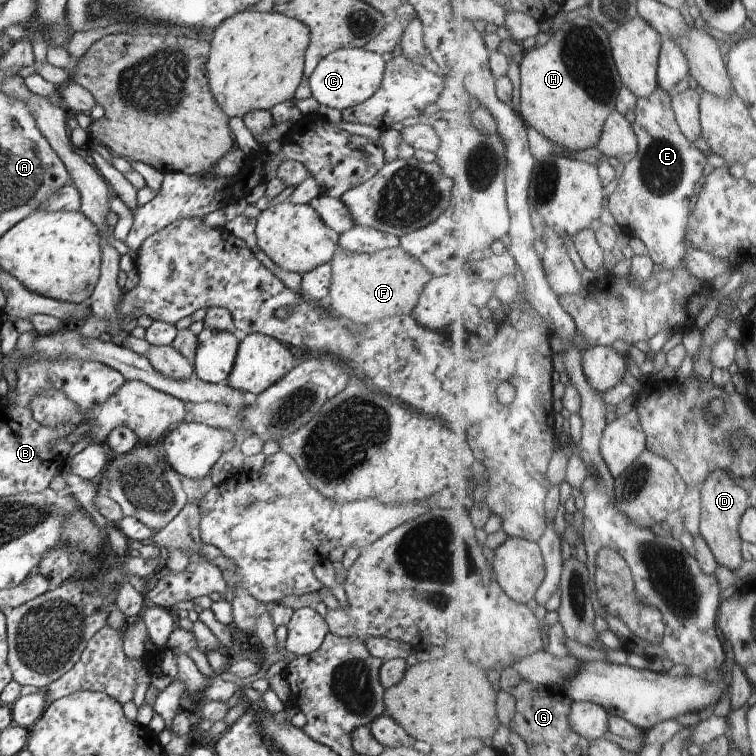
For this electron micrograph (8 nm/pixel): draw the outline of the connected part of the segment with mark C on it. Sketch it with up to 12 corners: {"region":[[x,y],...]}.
{"region":[[340,48],[308,77],[312,98],[343,111],[366,102],[382,55]]}

